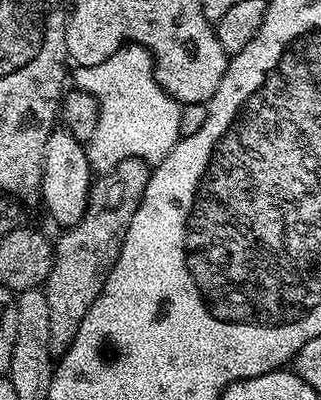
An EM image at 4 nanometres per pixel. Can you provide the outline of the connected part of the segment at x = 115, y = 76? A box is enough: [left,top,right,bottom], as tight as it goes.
[76,44,181,173]

